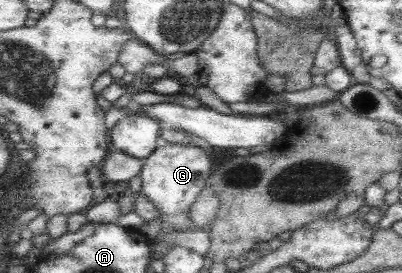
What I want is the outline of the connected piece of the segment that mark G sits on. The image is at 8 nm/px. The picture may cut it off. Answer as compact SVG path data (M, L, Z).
M160 143L143 159L138 172L140 191L154 205L161 223L170 225L176 232L193 229L192 221L188 220L188 207L196 201L202 188L208 187L213 165L209 155L194 144Z

